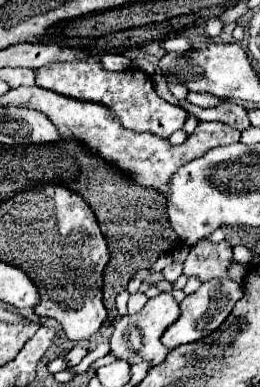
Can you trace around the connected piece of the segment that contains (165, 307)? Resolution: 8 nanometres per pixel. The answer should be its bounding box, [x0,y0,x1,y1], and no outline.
[111,293,179,367]

